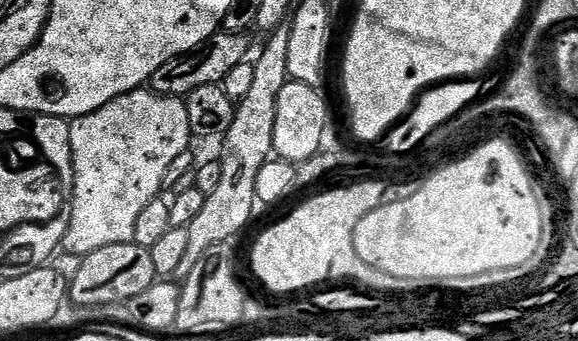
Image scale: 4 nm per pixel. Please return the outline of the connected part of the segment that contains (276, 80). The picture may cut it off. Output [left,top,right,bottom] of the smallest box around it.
[174,20,292,280]

